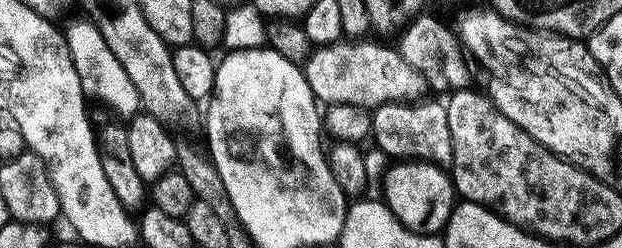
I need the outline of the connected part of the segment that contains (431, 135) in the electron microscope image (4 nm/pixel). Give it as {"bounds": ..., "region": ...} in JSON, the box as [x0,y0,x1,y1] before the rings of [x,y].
{"bounds":[370,102,454,166],"region":[[[388,102],[371,112],[370,139],[395,162],[422,162],[447,166],[454,161],[453,134],[449,134],[446,103]]]}

